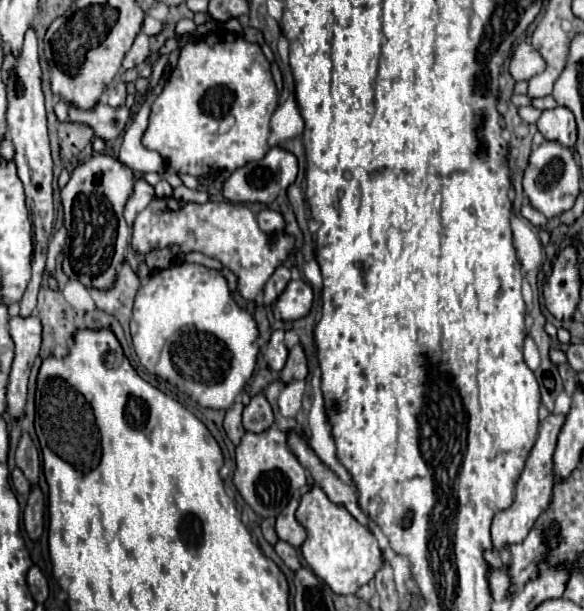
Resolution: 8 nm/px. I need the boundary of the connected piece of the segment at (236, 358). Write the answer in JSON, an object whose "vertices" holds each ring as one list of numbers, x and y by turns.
{"vertices":[[174,263,172,267,148,277,134,299,130,333,140,363,150,373,192,397,200,407,228,409,256,369,258,325,254,317,232,299,228,281,220,271,198,263]]}

